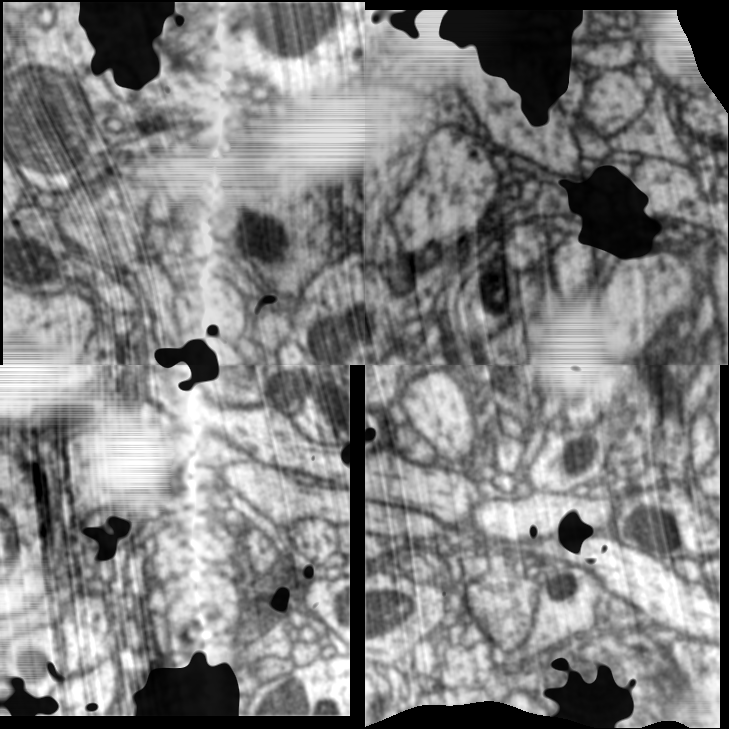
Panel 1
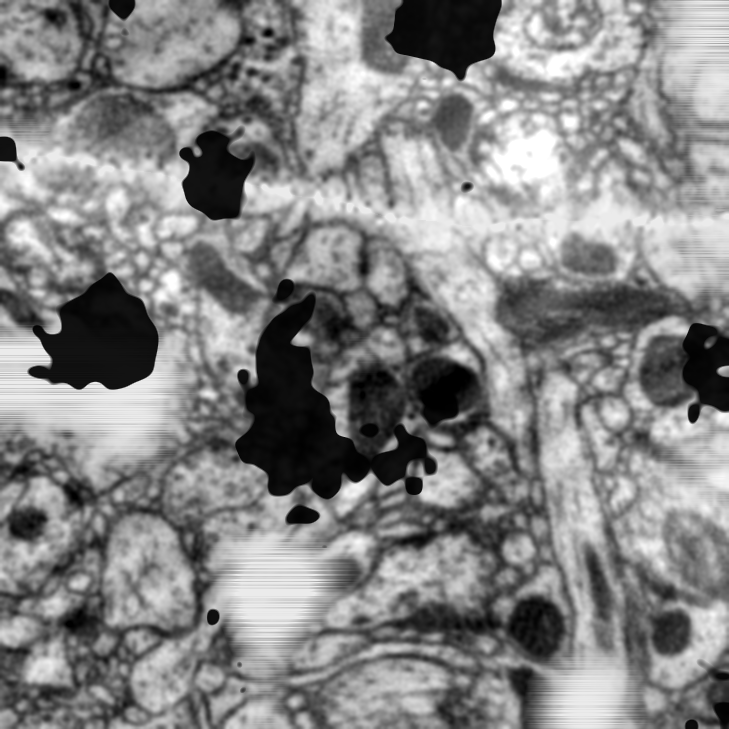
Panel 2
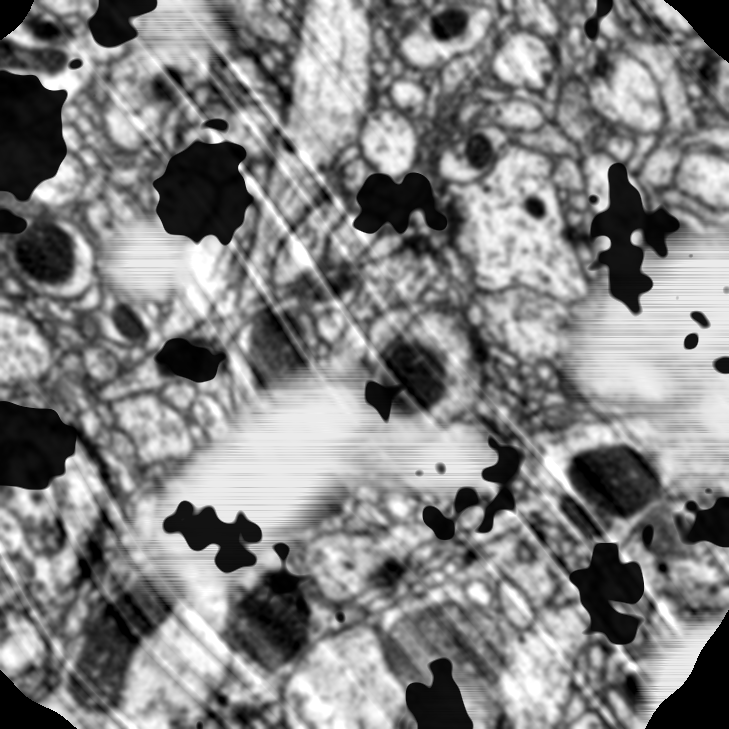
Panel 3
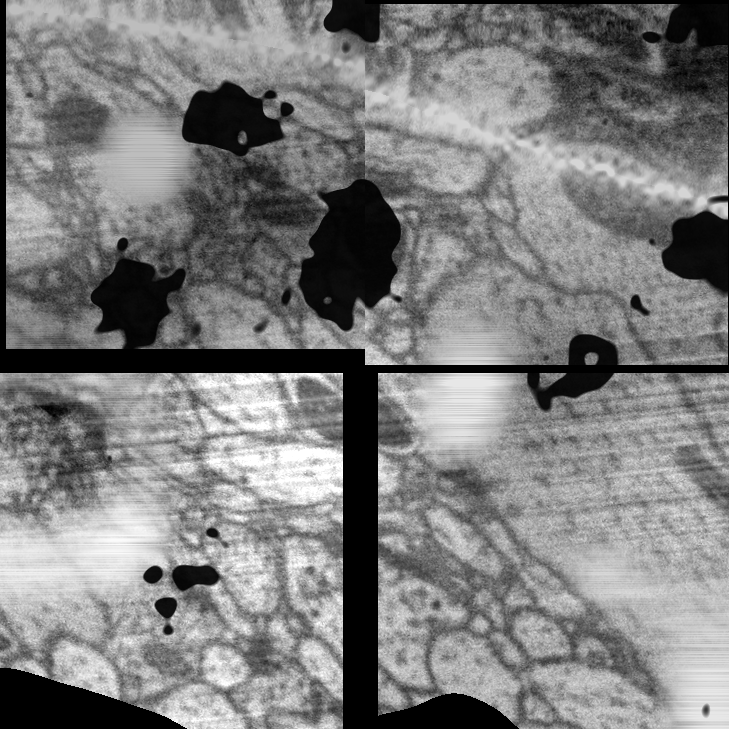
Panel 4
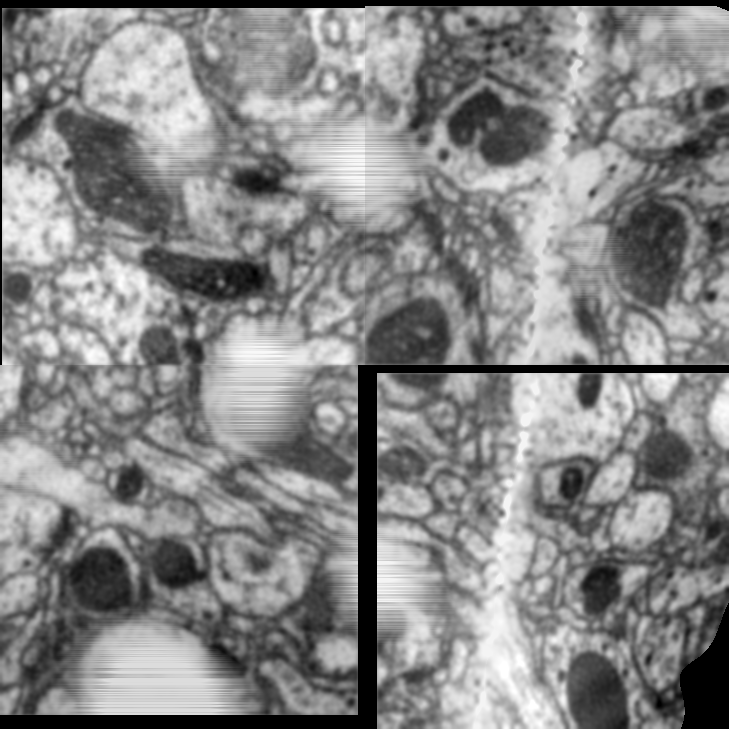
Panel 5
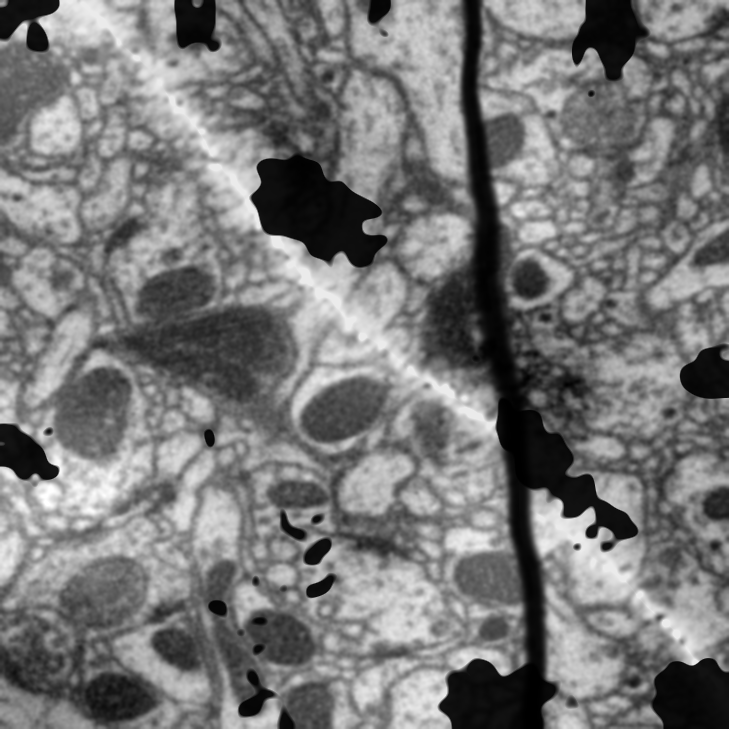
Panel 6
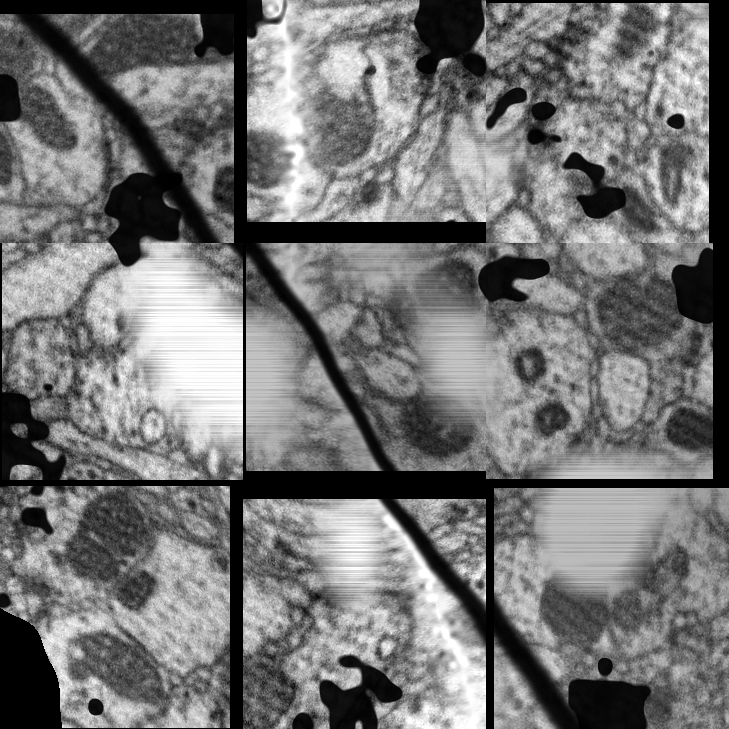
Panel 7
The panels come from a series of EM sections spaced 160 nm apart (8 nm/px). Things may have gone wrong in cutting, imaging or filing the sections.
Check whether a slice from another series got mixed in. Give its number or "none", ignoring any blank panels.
4

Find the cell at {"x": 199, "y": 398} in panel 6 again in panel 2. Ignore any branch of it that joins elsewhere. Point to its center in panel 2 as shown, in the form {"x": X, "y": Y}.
{"x": 581, "y": 366}

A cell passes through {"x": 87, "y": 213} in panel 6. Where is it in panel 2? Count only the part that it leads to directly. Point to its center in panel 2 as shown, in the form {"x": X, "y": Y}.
{"x": 644, "y": 104}

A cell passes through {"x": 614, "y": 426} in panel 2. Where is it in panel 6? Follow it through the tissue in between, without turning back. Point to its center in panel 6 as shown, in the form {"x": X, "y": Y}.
{"x": 174, "y": 453}

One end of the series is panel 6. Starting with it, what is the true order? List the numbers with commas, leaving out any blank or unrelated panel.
6, 2, 1, 3, 5, 7

